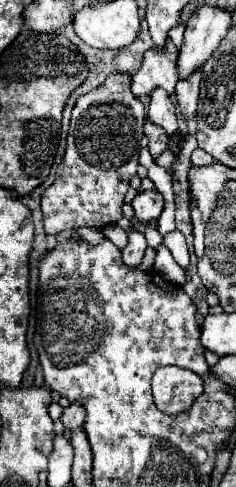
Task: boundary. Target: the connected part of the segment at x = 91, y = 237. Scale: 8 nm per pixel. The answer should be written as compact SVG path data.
M76 227L76 229L72 229L74 233L78 233L86 243L100 243L100 239L104 239L104 235L102 235L102 231L100 229L96 229L96 227Z

